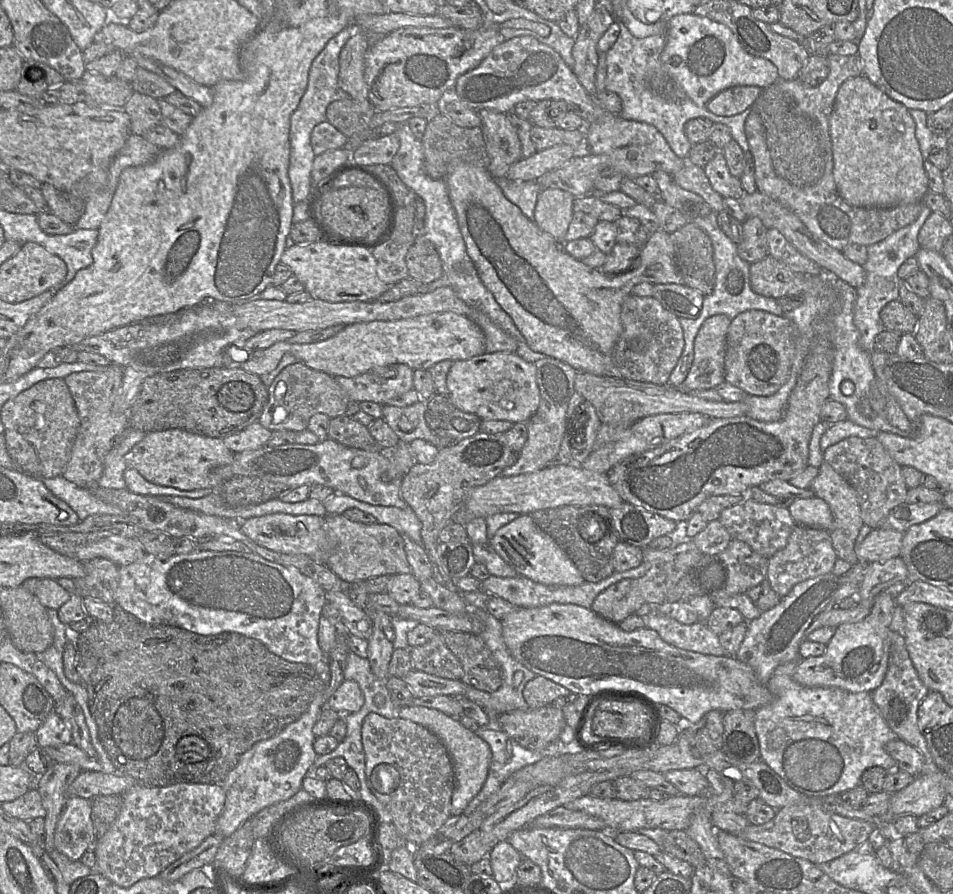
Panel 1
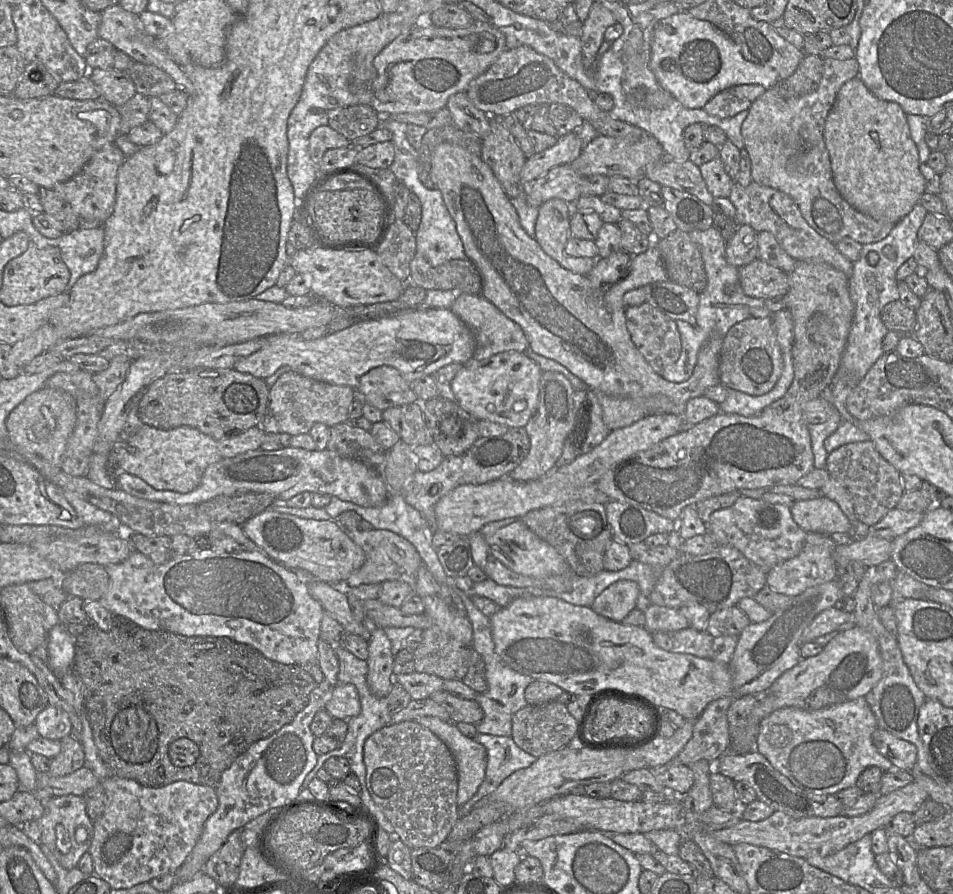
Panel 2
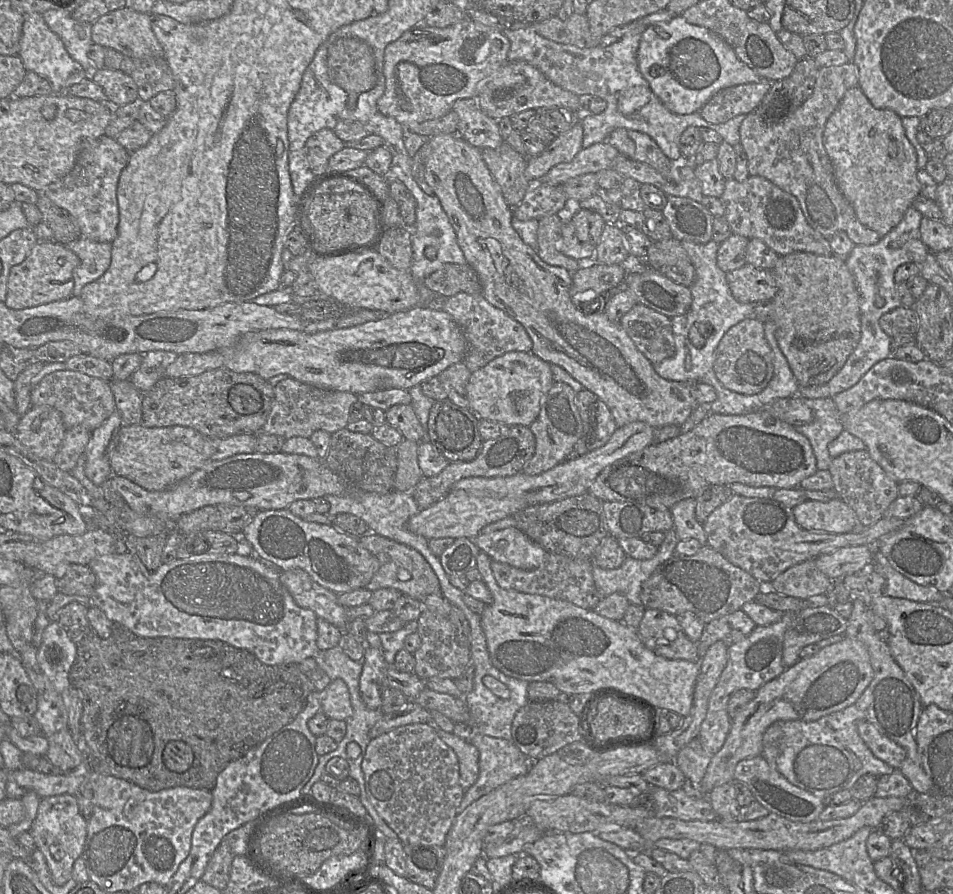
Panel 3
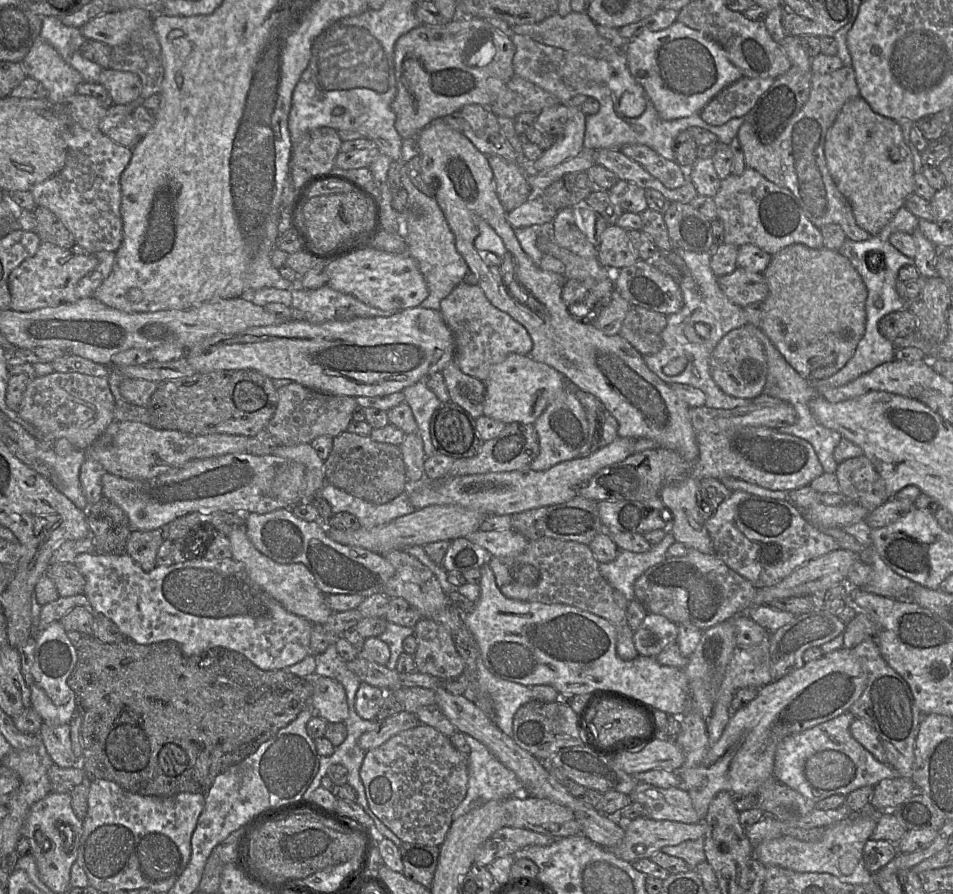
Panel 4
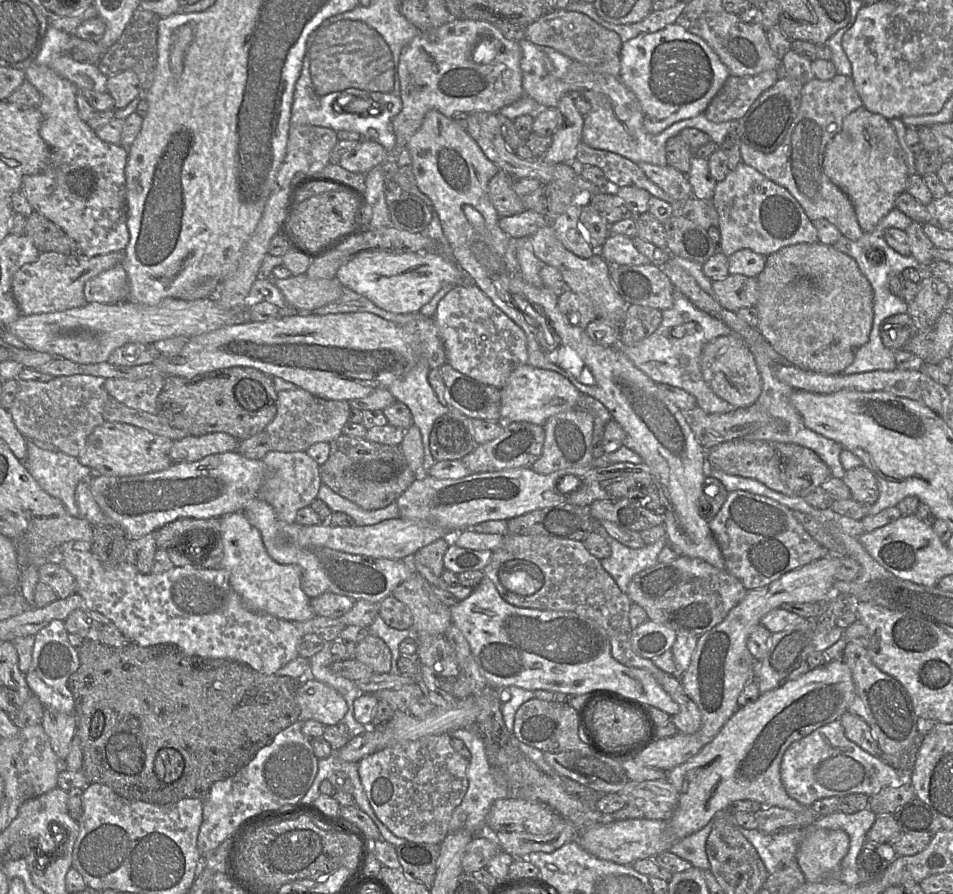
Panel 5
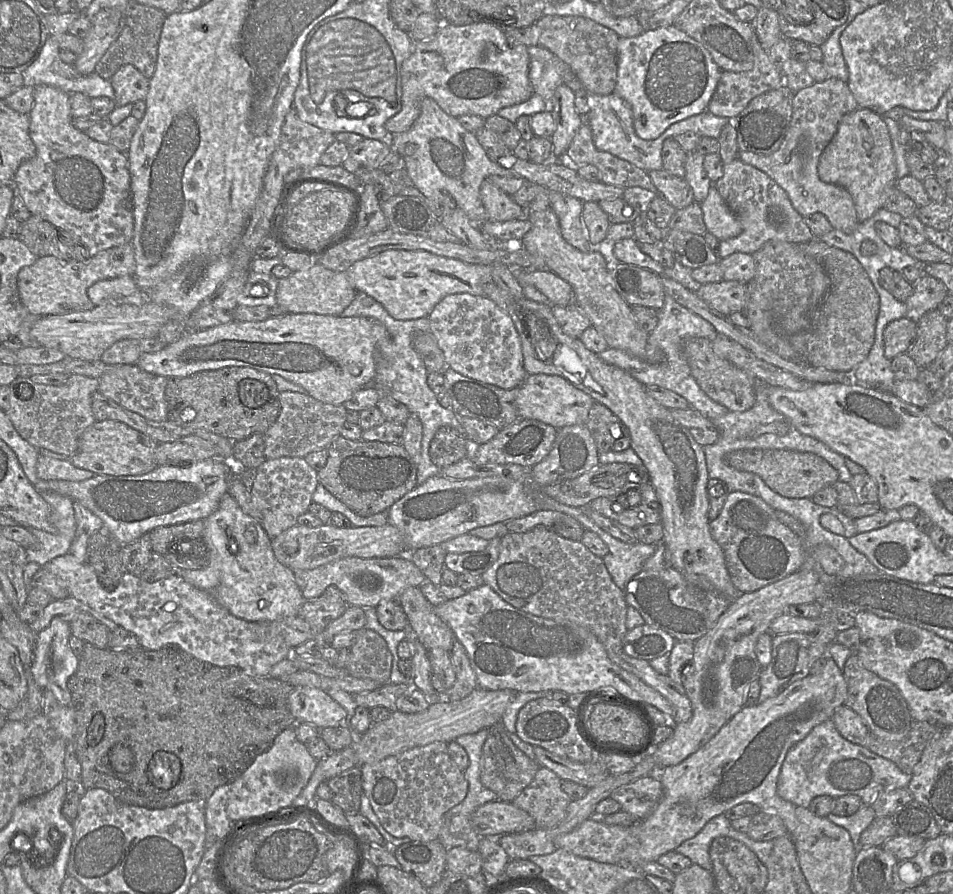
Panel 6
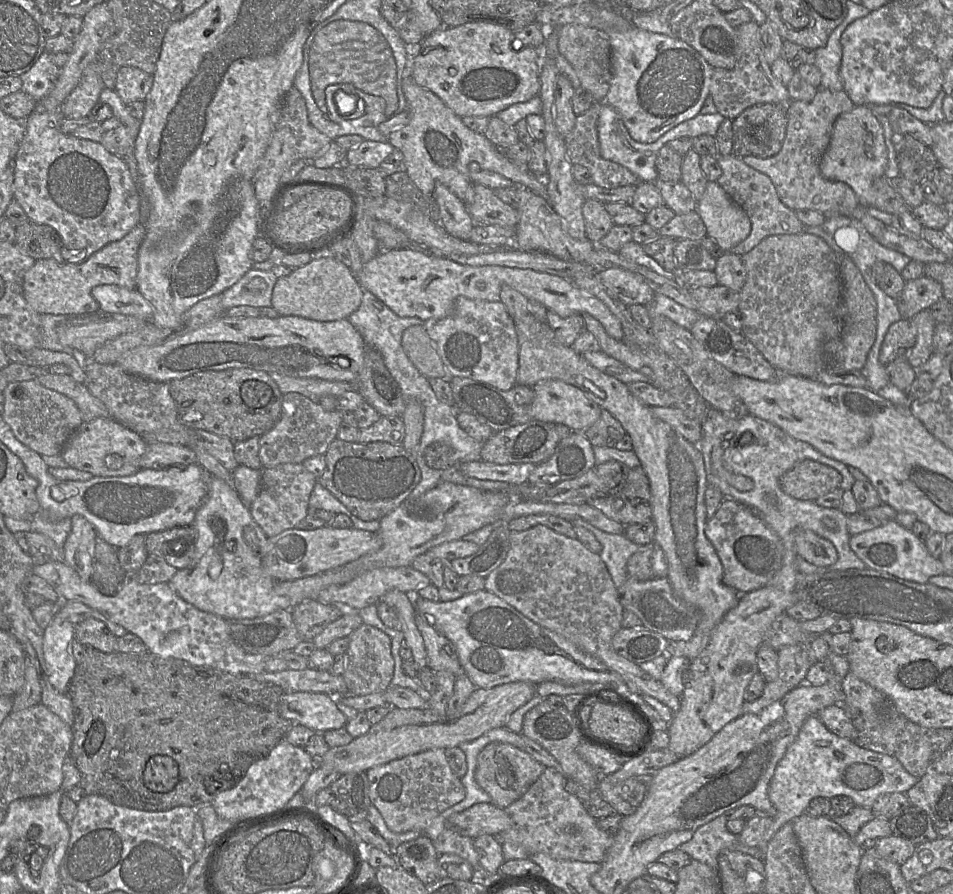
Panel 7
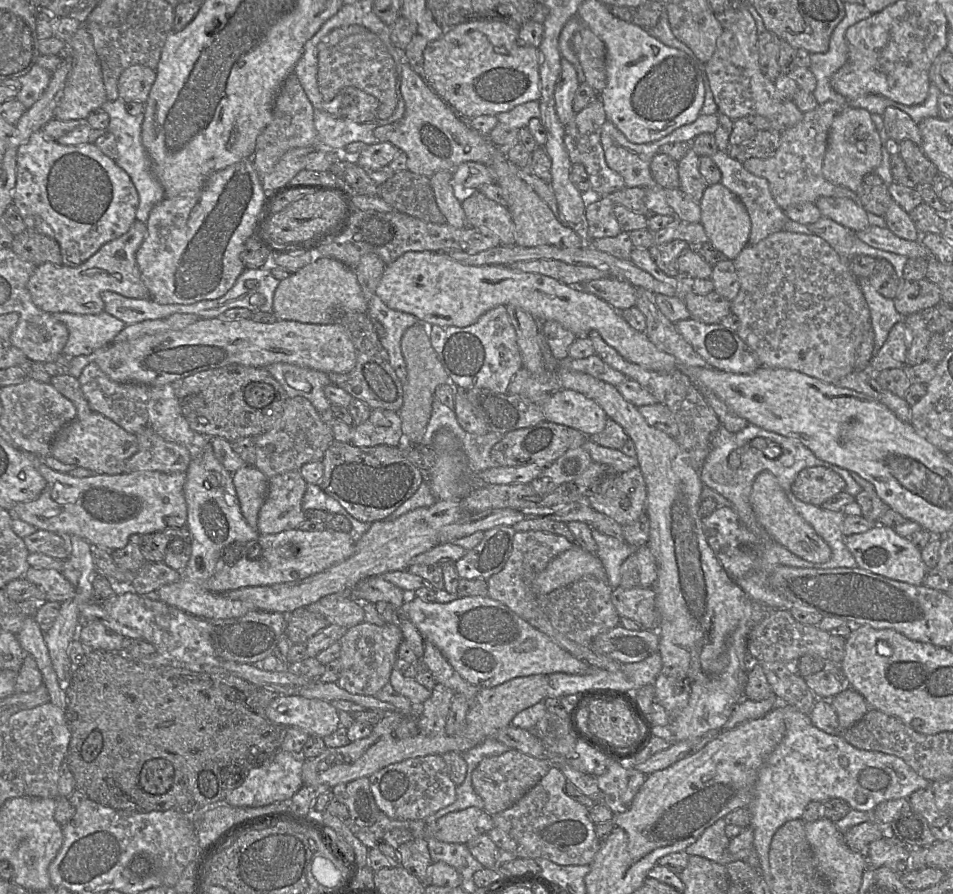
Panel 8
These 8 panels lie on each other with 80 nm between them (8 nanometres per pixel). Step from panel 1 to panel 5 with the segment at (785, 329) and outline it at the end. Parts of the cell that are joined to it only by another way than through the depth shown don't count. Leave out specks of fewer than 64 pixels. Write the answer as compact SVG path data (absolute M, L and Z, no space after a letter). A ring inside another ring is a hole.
M734 333L707 342L701 352L700 369L704 381L721 399L744 408L754 404L762 392L762 379L754 354L744 340Z

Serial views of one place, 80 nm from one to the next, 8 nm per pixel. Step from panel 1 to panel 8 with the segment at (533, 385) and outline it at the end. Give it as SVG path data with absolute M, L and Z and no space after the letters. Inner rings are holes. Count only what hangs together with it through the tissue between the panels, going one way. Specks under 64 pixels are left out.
M570 389L552 393L542 410L545 420L579 430L587 437L602 432L608 419L594 400Z

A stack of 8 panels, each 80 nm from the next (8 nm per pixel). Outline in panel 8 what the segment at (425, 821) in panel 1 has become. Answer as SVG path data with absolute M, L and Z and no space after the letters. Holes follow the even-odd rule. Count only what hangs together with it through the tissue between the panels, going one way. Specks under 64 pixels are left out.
M441 755L410 758L391 764L369 776L371 792L379 809L391 819L420 820L452 804L456 799L456 785L448 775Z

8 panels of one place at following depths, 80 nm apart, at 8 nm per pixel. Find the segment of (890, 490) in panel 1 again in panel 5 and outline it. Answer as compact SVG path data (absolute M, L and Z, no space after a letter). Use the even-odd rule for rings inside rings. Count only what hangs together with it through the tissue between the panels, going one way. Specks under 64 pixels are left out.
M865 465L847 470L842 480L850 489L851 498L856 502L874 504L878 500L878 481Z

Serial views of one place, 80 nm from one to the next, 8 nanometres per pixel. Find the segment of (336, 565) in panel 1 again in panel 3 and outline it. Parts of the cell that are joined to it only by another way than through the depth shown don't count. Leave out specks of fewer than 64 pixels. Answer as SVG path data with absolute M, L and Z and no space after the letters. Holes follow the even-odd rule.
M372 532L359 537L358 541L379 562L379 569L367 586L372 591L380 588L393 588L422 603L427 596L441 593L437 575L417 550Z

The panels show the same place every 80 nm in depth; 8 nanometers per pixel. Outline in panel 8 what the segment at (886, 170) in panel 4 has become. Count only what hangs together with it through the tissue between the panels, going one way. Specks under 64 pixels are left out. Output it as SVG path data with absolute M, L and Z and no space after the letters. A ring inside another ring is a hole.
M846 107L835 116L830 127L822 174L829 182L857 192L864 176L873 173L882 162L882 142L871 119L863 108Z

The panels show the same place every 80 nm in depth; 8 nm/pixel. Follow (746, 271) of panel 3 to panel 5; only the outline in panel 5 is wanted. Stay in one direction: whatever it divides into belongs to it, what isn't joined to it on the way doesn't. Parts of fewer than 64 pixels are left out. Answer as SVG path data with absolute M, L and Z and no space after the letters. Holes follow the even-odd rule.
M740 274L728 275L723 280L712 281L712 297L726 310L734 311L755 306L759 288L756 277Z

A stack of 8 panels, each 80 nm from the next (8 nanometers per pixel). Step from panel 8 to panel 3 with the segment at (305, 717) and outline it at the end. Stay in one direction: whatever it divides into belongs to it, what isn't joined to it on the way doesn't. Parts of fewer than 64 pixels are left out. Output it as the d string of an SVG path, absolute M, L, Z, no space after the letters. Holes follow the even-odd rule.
M342 679L331 680L325 688L321 711L330 720L346 720L352 716L350 693Z

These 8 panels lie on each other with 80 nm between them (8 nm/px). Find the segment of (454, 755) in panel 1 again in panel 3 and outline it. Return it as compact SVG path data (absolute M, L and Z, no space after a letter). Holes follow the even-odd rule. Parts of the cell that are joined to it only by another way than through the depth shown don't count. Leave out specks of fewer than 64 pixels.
M434 727L440 738L455 752L459 763L460 785L467 790L479 776L478 749L471 742L456 736L453 732Z

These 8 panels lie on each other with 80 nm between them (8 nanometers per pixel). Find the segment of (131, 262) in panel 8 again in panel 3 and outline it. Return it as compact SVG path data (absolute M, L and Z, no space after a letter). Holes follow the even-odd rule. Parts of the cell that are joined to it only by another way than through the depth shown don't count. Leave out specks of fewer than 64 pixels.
M38 241L23 262L10 269L5 304L20 310L72 296L73 271L79 265L77 255L55 241Z

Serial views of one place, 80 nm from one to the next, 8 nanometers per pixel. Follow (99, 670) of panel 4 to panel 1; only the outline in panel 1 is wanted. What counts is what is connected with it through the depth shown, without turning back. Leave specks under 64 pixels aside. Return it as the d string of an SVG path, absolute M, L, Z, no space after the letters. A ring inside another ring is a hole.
M119 605L113 606L114 614L113 619L110 622L92 621L86 630L84 630L79 635L74 636L73 641L77 648L76 669L81 677L81 684L86 688L88 692L88 705L90 712L97 724L99 741L106 751L110 761L116 768L116 774L132 777L137 782L137 785L144 785L146 787L168 787L179 783L222 785L228 774L237 766L240 758L244 753L249 751L256 743L277 736L286 726L298 720L300 716L307 710L315 695L325 686L319 675L317 674L314 665L287 661L272 653L262 642L255 638L245 636L236 632L223 632L215 635L201 635L177 626L148 624L141 621L133 614L125 611Z

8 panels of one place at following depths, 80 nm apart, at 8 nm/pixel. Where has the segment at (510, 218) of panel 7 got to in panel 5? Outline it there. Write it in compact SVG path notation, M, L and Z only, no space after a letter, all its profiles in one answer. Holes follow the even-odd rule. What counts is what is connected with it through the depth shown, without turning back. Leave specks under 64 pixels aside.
M502 169L489 181L488 195L500 217L512 216L525 210L522 198L513 189L513 177Z

